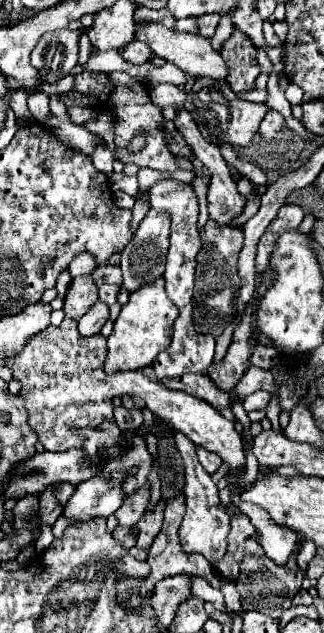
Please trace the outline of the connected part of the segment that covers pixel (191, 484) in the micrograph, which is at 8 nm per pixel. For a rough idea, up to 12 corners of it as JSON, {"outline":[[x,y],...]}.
{"outline":[[174,432],[184,462],[184,552],[216,562],[226,552],[230,514],[196,458],[194,442]]}

